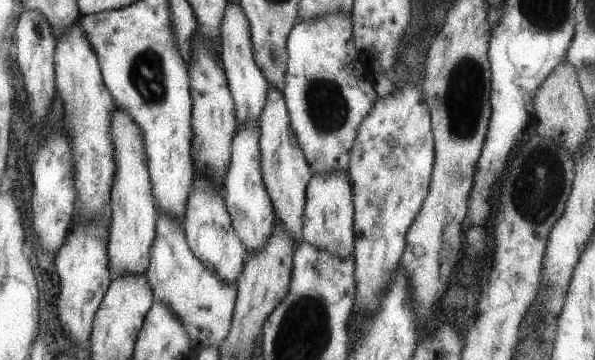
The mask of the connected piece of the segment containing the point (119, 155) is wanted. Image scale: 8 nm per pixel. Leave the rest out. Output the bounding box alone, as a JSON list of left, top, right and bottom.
[106,109,157,278]

